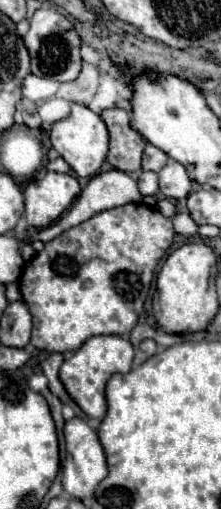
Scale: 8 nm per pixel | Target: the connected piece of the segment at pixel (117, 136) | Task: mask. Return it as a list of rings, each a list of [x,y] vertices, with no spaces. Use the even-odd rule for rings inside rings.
[[[111,108],[101,112],[103,122],[109,130],[109,154],[107,162],[121,172],[139,172],[145,140],[129,128],[129,112]]]

